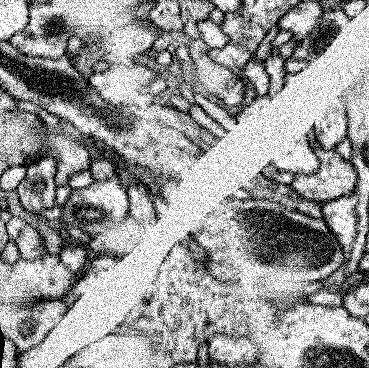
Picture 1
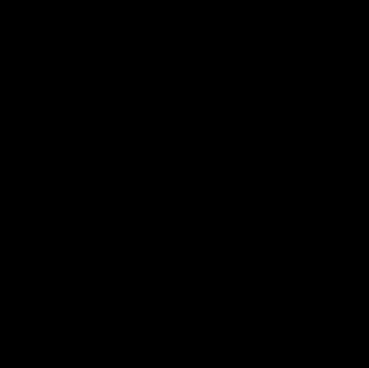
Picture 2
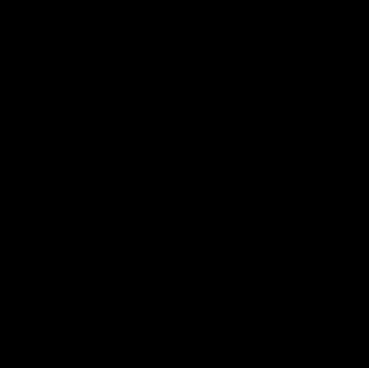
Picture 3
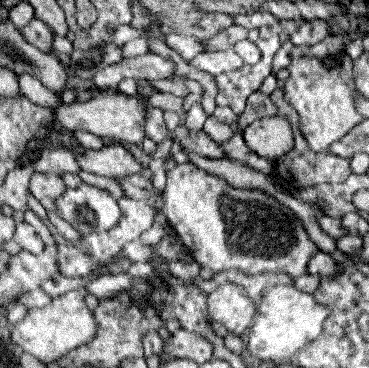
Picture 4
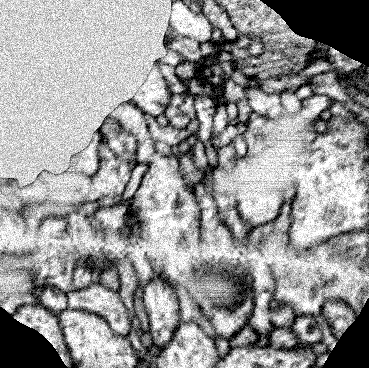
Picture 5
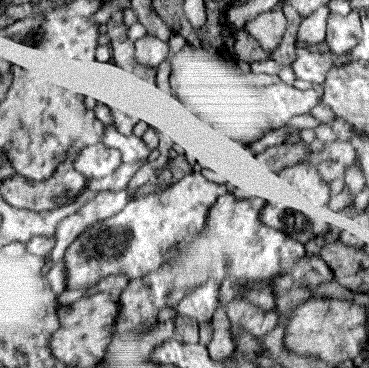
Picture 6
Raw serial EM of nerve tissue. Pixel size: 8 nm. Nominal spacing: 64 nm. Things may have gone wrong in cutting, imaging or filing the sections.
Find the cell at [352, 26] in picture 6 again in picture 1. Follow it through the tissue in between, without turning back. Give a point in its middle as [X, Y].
[53, 20]

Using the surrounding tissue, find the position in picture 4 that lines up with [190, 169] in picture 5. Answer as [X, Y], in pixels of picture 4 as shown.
[194, 158]

